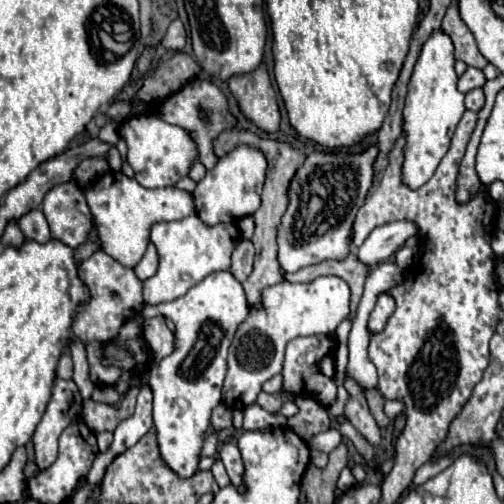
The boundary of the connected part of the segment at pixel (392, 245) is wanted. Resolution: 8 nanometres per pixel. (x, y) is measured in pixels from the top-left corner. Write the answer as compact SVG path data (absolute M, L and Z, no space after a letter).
M396 221L376 227L366 237L364 245L358 249L358 259L372 269L376 267L376 263L382 263L392 257L392 253L396 253L406 243L406 239L416 233L418 227L414 221Z

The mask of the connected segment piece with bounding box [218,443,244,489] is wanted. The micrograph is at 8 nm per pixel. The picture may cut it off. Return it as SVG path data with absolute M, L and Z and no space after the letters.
M226 443L226 445L222 445L222 449L220 449L218 455L220 455L220 459L222 459L222 463L224 463L224 467L226 467L228 475L230 475L230 481L232 481L238 489L242 489L242 473L244 473L244 465L242 465L238 447L232 445L232 443Z

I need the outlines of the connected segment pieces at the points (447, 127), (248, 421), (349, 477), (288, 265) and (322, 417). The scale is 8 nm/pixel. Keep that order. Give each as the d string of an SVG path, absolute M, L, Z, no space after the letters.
M442 31L432 33L424 43L422 53L414 65L414 73L408 83L408 93L404 101L404 163L402 163L402 183L410 189L422 187L436 171L438 163L450 147L454 127L458 125L464 107L464 93L458 91L458 75L454 73L454 47L448 35Z
M256 403L244 409L244 429L246 431L256 431L256 429L276 429L280 423L280 415L272 415L258 407Z
M347 466L339 476L337 487L344 492L354 487L356 484L357 482L351 473L351 468Z
M376 147L362 153L312 153L292 179L290 205L278 233L278 263L286 273L316 265L326 259L340 259L350 253L350 229L356 209L364 203L372 185L372 157Z
M296 397L296 405L298 405L300 411L294 417L290 417L286 423L306 443L312 439L312 435L330 429L328 411L320 403L316 403L316 399Z

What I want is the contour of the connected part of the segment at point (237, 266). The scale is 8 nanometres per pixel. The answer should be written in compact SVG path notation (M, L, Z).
M240 241L238 247L234 249L232 253L232 267L230 267L230 273L240 281L244 283L248 279L248 275L252 273L254 269L254 245L252 241Z

